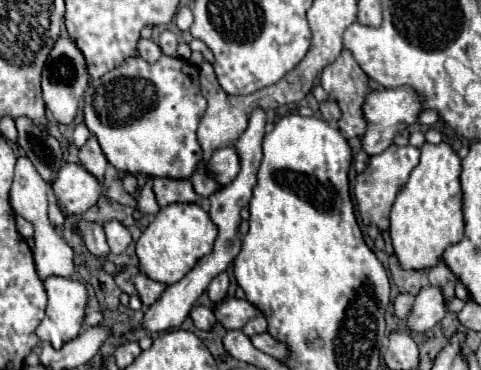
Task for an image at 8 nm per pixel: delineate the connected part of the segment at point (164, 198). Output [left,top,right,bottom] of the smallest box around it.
[152,178,202,208]

